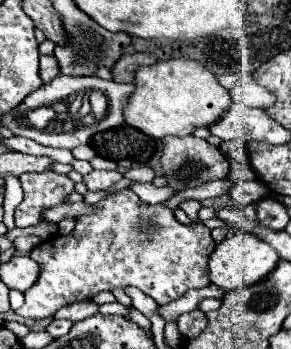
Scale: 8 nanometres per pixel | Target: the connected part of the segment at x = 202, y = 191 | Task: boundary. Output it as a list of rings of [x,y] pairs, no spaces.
[[[228,177],[216,179],[216,181],[208,181],[208,183],[204,183],[204,185],[196,187],[196,189],[182,189],[180,193],[176,193],[176,195],[174,195],[170,201],[166,201],[164,205],[174,211],[182,199],[188,199],[188,197],[190,197],[190,199],[202,201],[202,199],[208,199],[208,197],[220,197],[220,195],[230,193],[232,187],[234,187],[234,183],[232,183]]]

